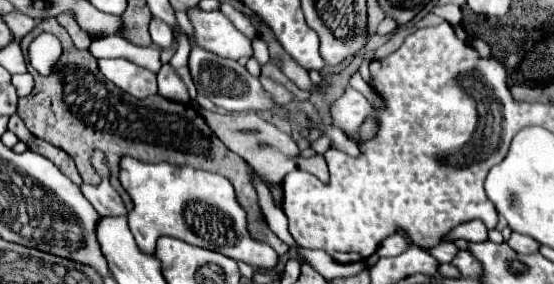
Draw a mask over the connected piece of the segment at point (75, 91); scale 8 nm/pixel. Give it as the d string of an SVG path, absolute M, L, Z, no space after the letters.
M42 20L28 36L20 40L22 52L27 56L27 50L32 38L36 38L40 32L52 32L62 42L62 56L60 62L54 66L50 76L40 76L34 72L34 68L27 63L27 69L34 76L34 90L18 100L16 114L24 120L26 128L36 136L42 138L58 148L62 148L74 162L76 168L86 184L92 184L92 166L90 156L94 150L102 150L106 158L106 166L110 172L118 172L118 160L120 156L134 156L138 160L148 162L172 162L180 166L194 166L210 172L218 172L226 176L234 190L238 202L248 212L248 226L254 226L254 218L258 218L258 228L248 228L258 240L268 242L280 256L288 252L288 246L268 228L264 214L258 204L258 194L254 188L254 182L250 178L252 166L238 158L238 154L230 152L218 136L208 128L204 118L188 104L178 104L172 100L162 98L160 94L154 94L146 100L134 100L132 96L122 96L122 90L118 86L112 86L108 82L98 66L96 58L92 58L88 52L78 50L74 44L70 44L68 32L56 22L56 20Z

